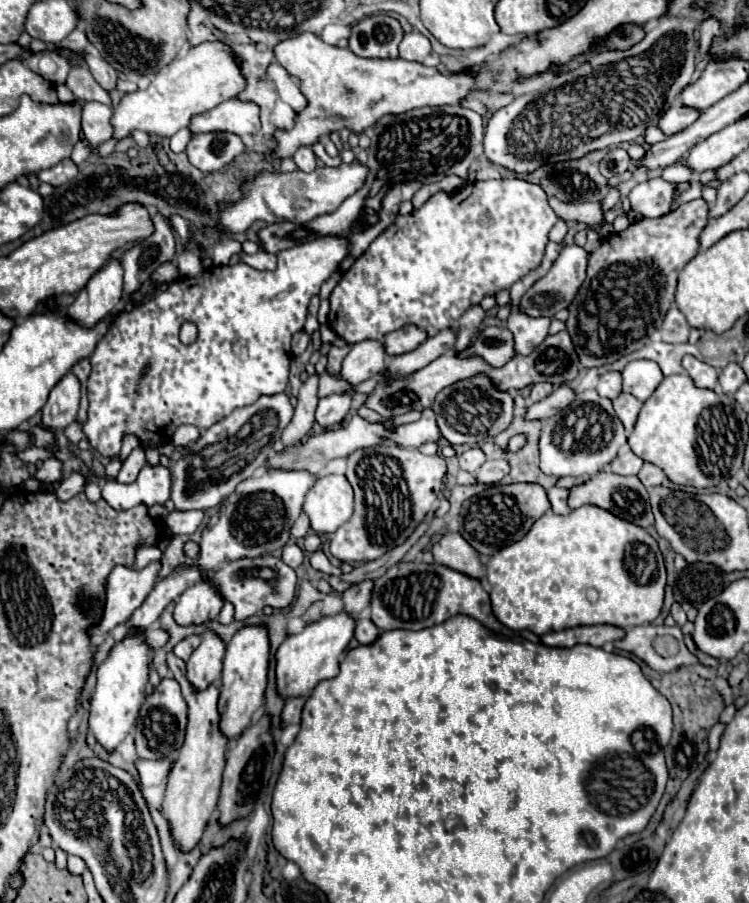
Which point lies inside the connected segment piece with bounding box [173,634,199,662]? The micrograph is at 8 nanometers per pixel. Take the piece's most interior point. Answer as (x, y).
(187, 645)

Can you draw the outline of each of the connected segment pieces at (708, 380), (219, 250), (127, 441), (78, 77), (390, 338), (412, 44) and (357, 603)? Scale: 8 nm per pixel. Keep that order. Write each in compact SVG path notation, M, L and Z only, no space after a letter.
M685 356L683 358L683 368L685 372L695 380L695 384L699 388L715 388L717 386L717 370L701 360L697 360L695 356Z
M224 240L222 244L215 244L213 246L214 254L212 254L213 262L217 264L227 264L229 258L234 254L242 252L242 245L235 240Z
M127 435L123 439L123 444L119 453L119 460L123 462L134 448L140 445L138 439L133 435Z
M73 68L65 84L75 94L77 100L97 100L111 106L109 94L97 84L97 80L91 76L87 68Z
M405 326L397 332L391 332L383 338L383 348L389 356L399 356L415 350L421 342L427 340L427 334L415 326Z
M411 32L405 34L403 42L399 44L399 56L403 60L411 60L411 62L423 62L425 56L431 54L431 42L419 34L419 32Z
M363 580L359 584L353 584L349 590L345 590L343 592L345 612L359 618L359 614L367 610L371 604L371 586L373 586L373 580Z

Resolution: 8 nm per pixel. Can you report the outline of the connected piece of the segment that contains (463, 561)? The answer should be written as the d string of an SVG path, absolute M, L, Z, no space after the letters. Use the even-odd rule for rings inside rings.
M447 534L433 546L433 556L437 564L443 564L451 570L459 570L469 578L483 578L483 566L475 548L467 546L461 534Z

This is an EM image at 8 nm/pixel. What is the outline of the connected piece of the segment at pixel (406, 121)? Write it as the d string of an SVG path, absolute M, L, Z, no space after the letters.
M457 104L451 106L423 106L403 114L387 114L371 132L369 146L369 176L361 190L349 196L335 212L321 214L307 224L293 224L293 222L275 222L265 226L259 232L259 244L277 254L279 250L291 248L295 244L311 242L315 238L323 238L327 234L341 236L349 242L347 256L361 256L367 246L395 220L399 212L399 204L403 200L411 200L411 196L423 186L437 182L449 174L455 174L467 180L467 172L471 162L481 152L483 140L483 122L481 116L473 110L461 108Z

